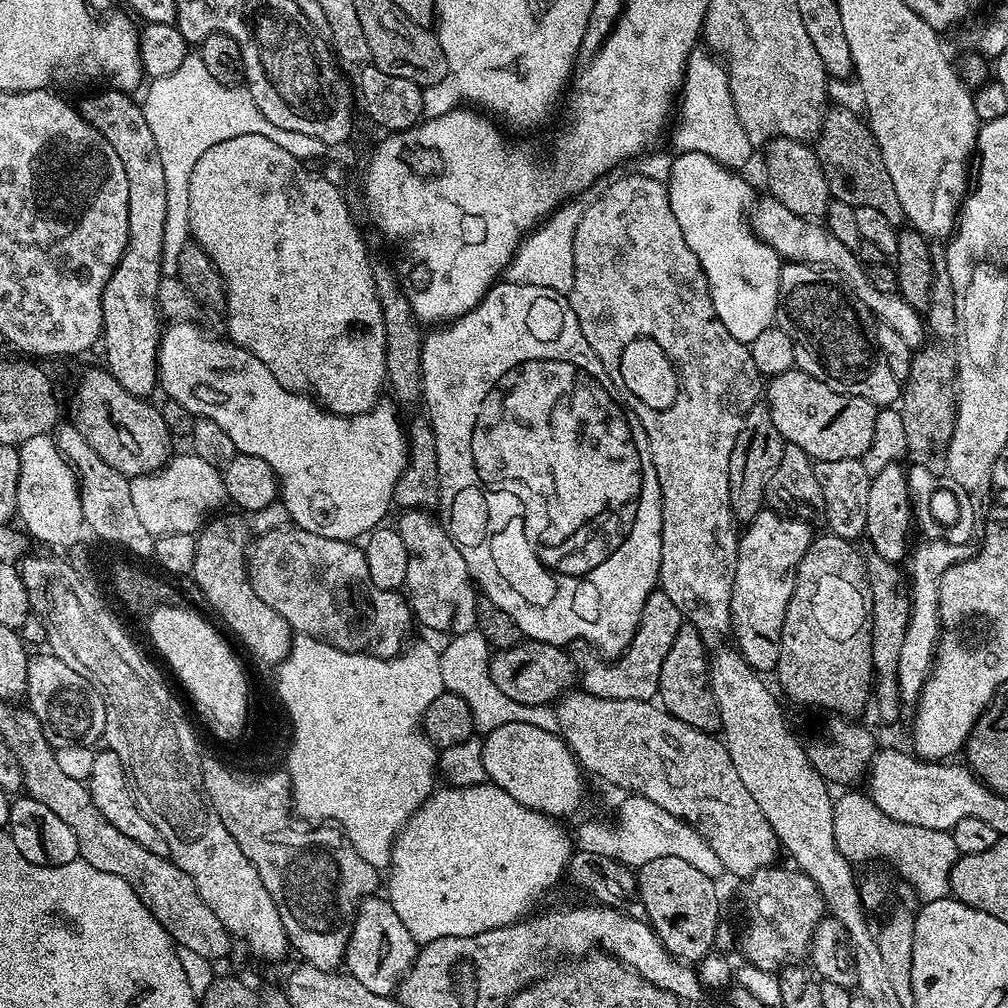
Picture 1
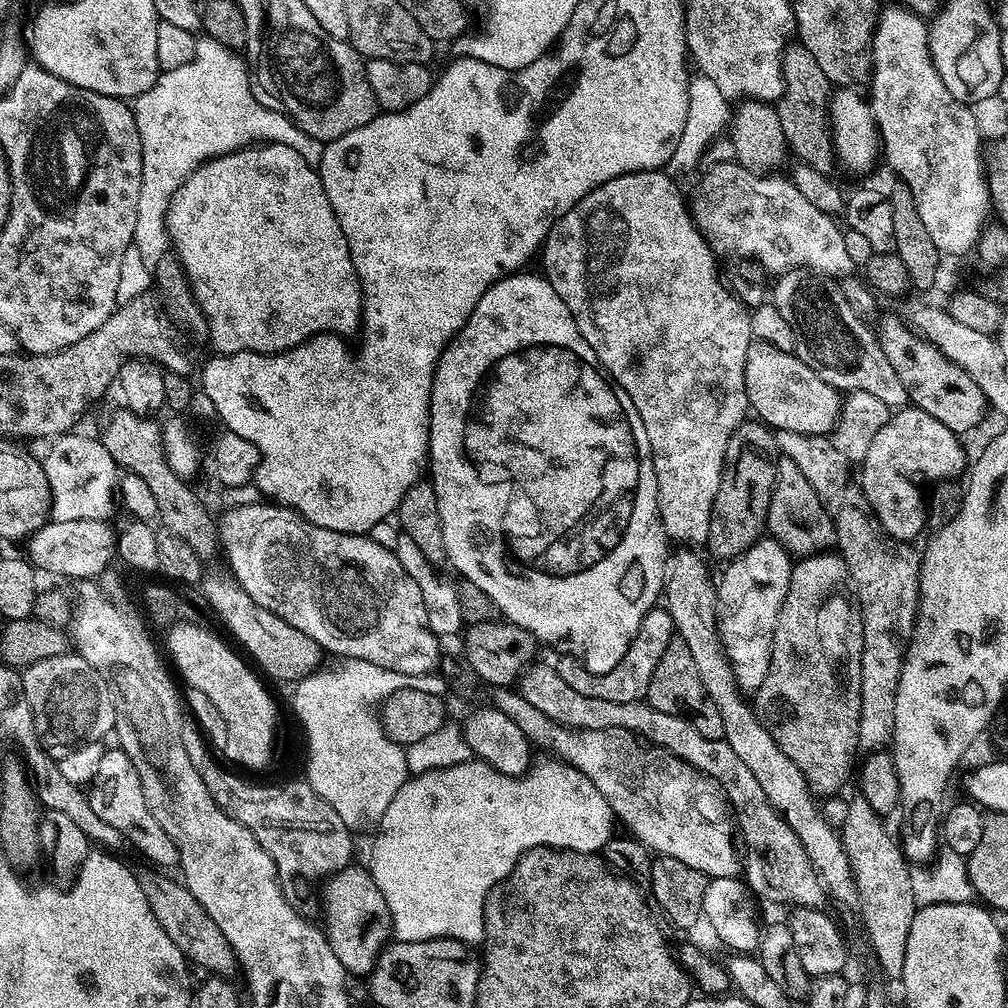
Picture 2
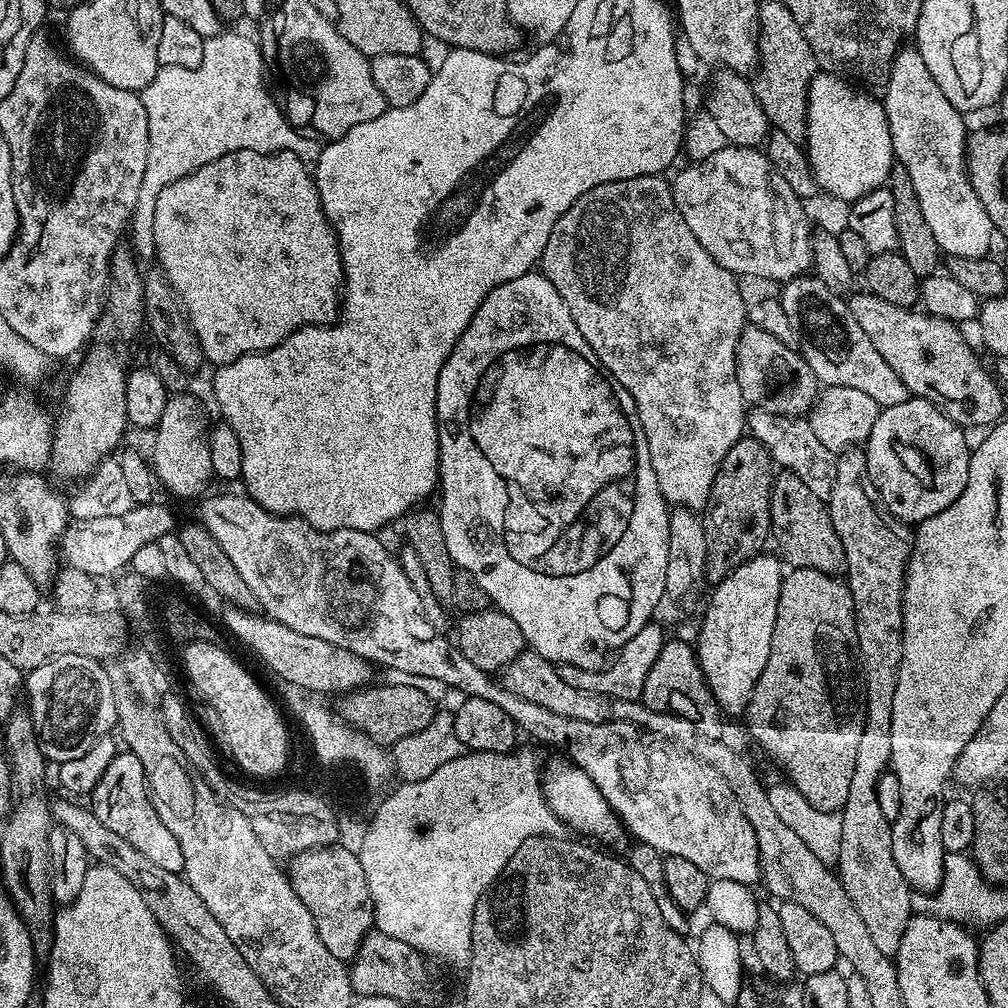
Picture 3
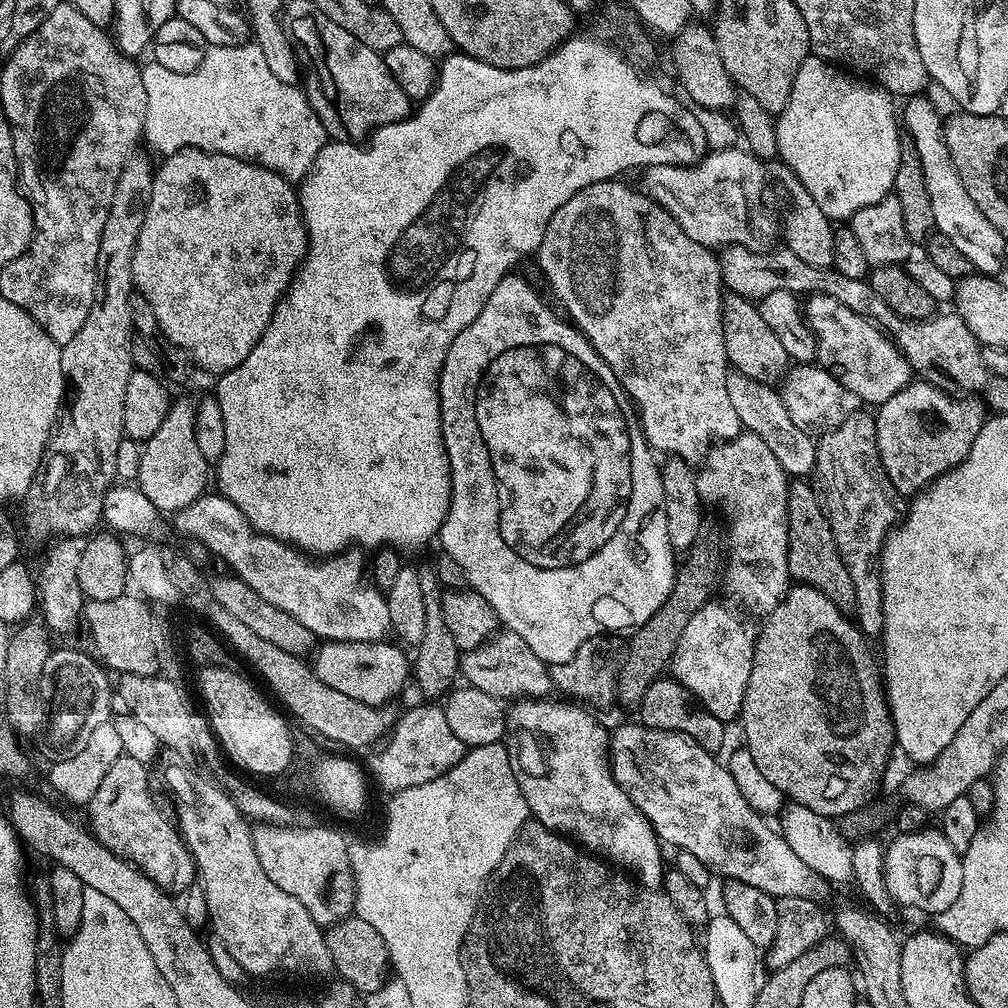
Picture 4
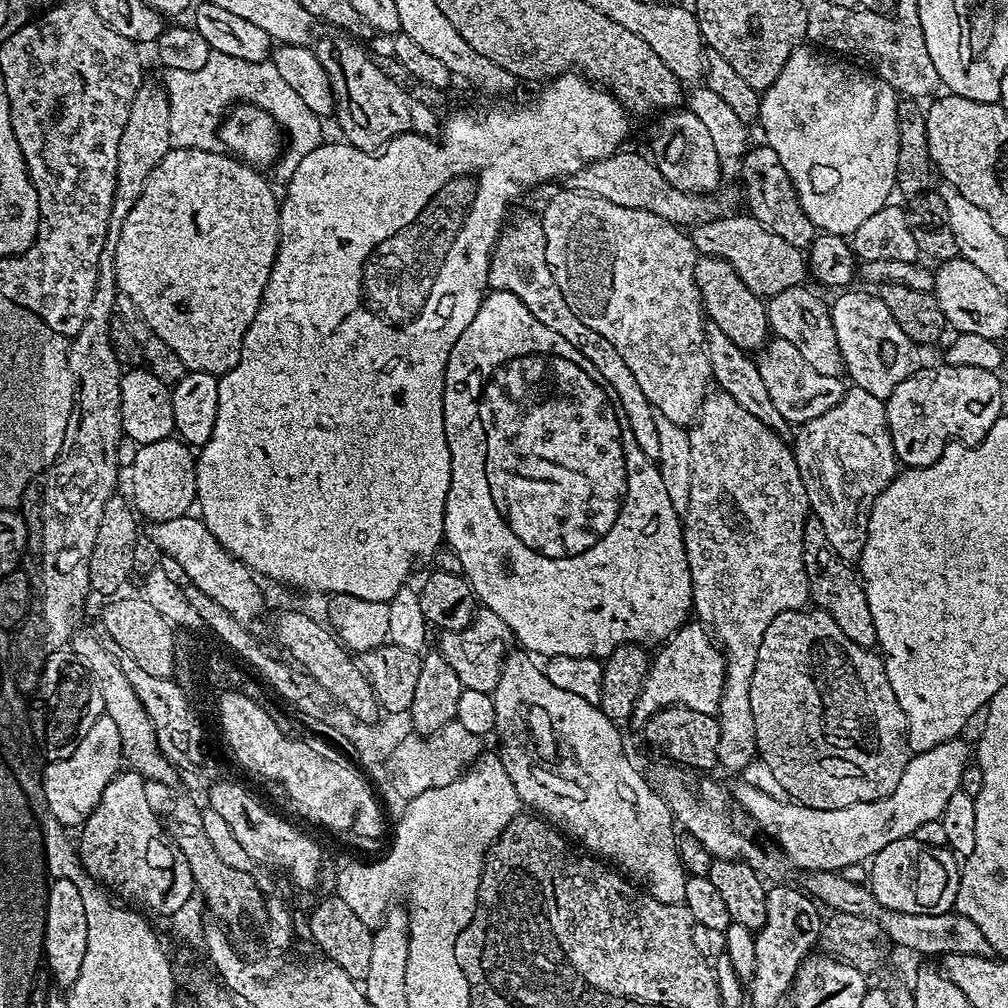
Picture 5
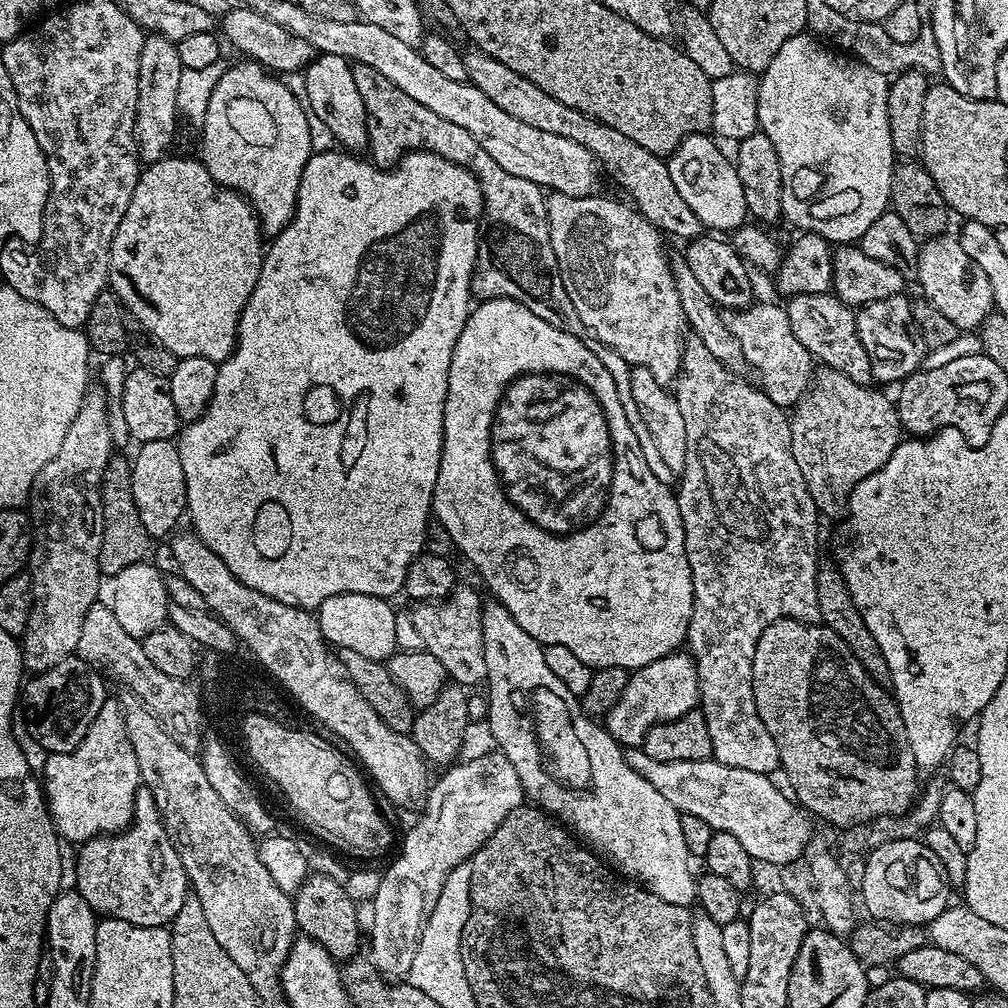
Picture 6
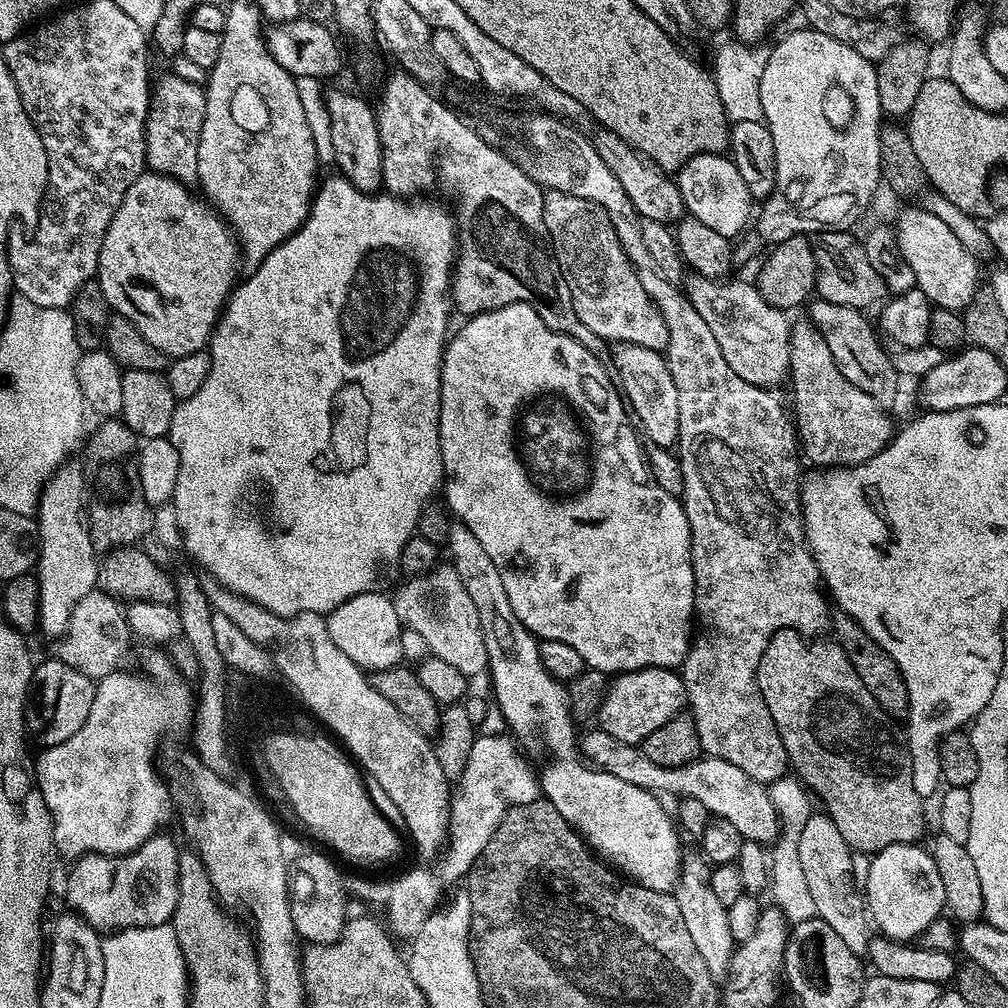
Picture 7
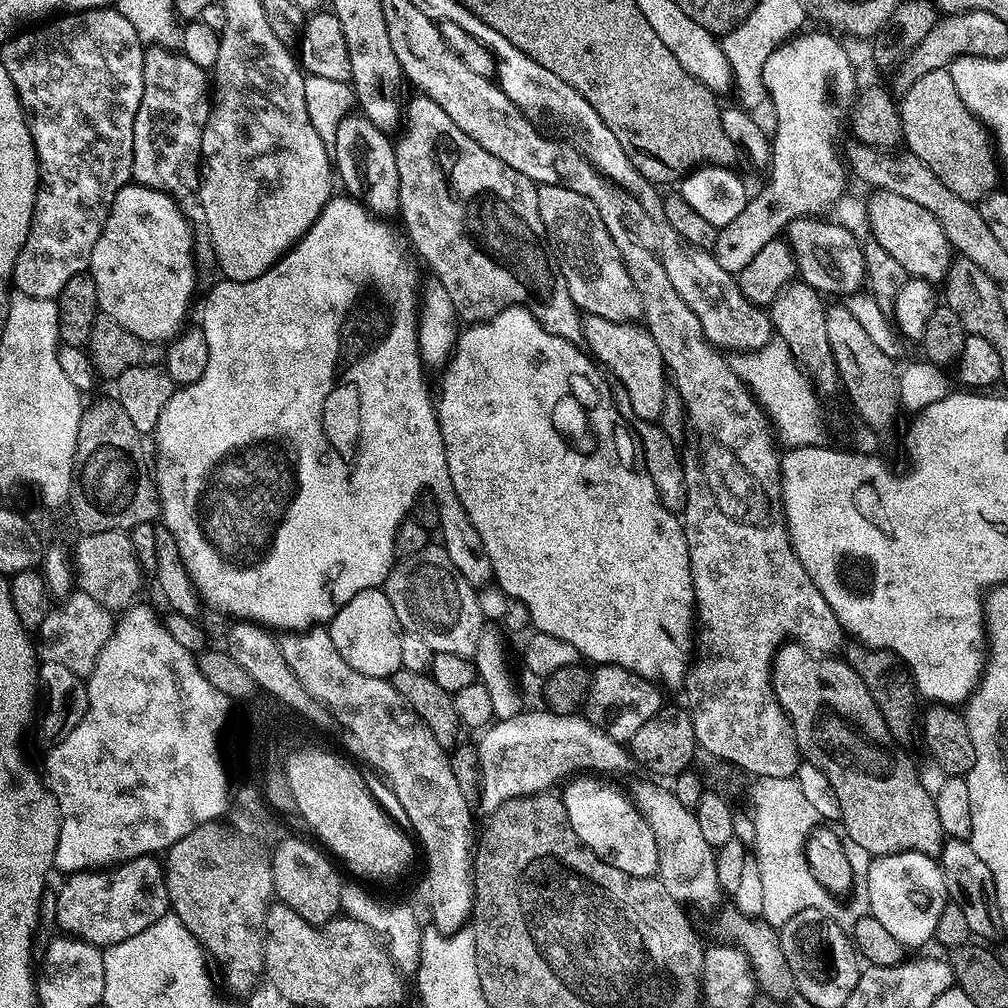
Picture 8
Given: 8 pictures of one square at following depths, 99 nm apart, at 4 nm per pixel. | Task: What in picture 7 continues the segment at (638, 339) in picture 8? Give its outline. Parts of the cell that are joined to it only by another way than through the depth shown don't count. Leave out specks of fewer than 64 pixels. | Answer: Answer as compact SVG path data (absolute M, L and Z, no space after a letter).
M616 344L613 349L612 360L616 363L617 372L615 375L618 377L623 399L639 431L650 442L669 450L675 449L680 438L678 386L674 386L674 378L668 369L667 359L661 353L637 344Z

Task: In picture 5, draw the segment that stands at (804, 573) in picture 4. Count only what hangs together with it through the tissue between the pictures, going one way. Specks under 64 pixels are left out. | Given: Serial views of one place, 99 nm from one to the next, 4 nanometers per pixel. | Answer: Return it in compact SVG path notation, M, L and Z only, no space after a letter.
M809 515L804 522L802 562L806 566L811 603L830 614L830 618L834 618L834 623L838 625L838 630L842 630L842 634L846 634L850 642L858 642L858 646L863 648L875 649L877 643L874 618L870 618L870 606L866 602L864 586L857 569L849 561L838 558L838 550L830 546L826 530L822 530L822 522L818 522L814 515Z

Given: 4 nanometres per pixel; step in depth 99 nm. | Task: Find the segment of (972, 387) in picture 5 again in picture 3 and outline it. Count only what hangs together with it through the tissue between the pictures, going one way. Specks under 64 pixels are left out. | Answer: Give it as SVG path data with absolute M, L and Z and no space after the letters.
M910 398L906 402L898 402L898 406L881 408L878 422L874 422L874 430L870 430L863 454L868 467L867 483L883 511L902 524L919 526L926 518L946 510L946 506L954 503L962 490L966 490L972 457L970 443L964 436L967 436L965 429L935 408L929 400Z

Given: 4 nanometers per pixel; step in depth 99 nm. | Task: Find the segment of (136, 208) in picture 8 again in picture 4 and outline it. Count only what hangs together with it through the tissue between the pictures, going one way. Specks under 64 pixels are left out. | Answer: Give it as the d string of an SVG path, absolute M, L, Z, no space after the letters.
M183 148L174 155L159 161L152 178L152 189L148 199L146 218L142 222L142 230L138 234L136 249L132 255L132 282L135 291L147 302L156 319L156 327L168 339L169 345L186 350L190 354L193 365L204 372L223 374L234 370L248 357L250 350L262 338L277 304L292 283L304 255L308 253L308 231L304 225L304 216L300 212L300 198L293 181L287 180L279 172L271 172L261 164L252 164L249 160L239 160L217 152L203 152L201 148Z

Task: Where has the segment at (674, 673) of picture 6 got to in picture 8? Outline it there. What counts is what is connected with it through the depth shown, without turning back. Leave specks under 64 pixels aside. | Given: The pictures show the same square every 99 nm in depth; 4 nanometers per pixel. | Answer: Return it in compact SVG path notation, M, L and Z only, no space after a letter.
M602 664L595 671L591 673L588 682L586 715L589 722L610 734L610 738L621 742L631 741L632 736L638 734L642 722L654 718L654 714L660 711L661 689L653 681L644 680L617 664Z

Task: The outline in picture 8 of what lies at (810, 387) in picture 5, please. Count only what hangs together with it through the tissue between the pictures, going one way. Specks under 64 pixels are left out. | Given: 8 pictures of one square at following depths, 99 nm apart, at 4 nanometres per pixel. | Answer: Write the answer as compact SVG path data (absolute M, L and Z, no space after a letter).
M665 227L658 244L658 255L662 266L666 266L666 274L674 285L674 290L678 290L678 294L682 294L682 302L686 302L690 310L694 310L698 322L702 322L705 338L712 345L721 350L734 348L732 350L738 354L769 345L768 338L774 334L769 313L744 297L737 277L722 270L711 251L695 248L675 230Z

